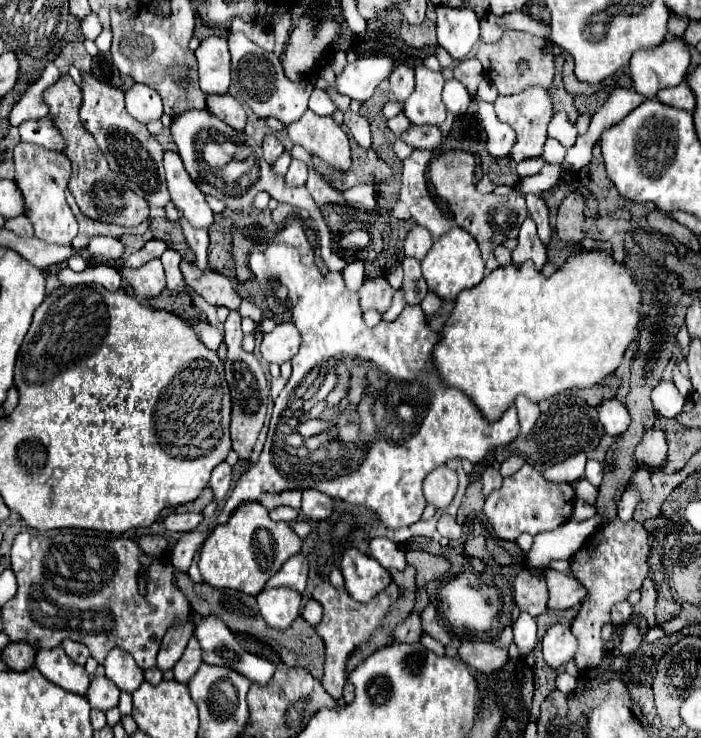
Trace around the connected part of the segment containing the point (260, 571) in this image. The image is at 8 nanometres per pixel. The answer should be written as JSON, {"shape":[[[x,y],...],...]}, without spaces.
{"shape":[[[245,503],[231,515],[227,525],[215,527],[199,553],[199,571],[203,579],[215,589],[235,589],[247,595],[259,595],[271,575],[295,553],[301,551],[303,541],[287,523],[269,519],[269,511],[259,503]]]}

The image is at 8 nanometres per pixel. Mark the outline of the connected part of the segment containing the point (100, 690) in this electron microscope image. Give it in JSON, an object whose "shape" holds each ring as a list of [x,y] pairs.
{"shape":[[[95,677],[91,681],[87,701],[91,703],[91,707],[95,707],[99,711],[109,711],[119,705],[119,693],[121,691],[107,677]]]}

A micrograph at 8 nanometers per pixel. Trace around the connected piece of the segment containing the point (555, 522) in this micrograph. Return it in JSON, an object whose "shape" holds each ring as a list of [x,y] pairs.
{"shape":[[[523,465],[515,475],[503,479],[503,487],[493,491],[483,507],[485,517],[493,525],[493,531],[497,533],[499,539],[503,541],[515,541],[521,533],[529,535],[539,535],[543,531],[551,531],[565,521],[571,519],[575,503],[575,491],[569,483],[551,483],[533,469],[531,465]]]}

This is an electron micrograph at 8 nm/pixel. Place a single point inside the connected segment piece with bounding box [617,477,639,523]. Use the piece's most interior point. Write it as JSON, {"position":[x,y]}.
{"position":[630,498]}

